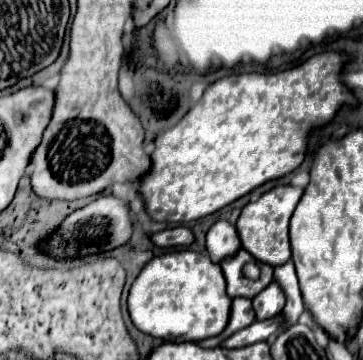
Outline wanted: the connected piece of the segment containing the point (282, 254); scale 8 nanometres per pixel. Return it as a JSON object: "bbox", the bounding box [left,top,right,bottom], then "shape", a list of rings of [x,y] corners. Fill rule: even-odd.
{"bbox":[237,186,303,266],"shape":[[[277,186],[263,194],[257,202],[251,202],[243,208],[239,220],[237,220],[237,232],[241,238],[243,248],[255,256],[255,260],[269,264],[269,266],[281,266],[291,260],[291,246],[289,246],[289,218],[299,204],[303,196],[303,188],[297,186]]]}

